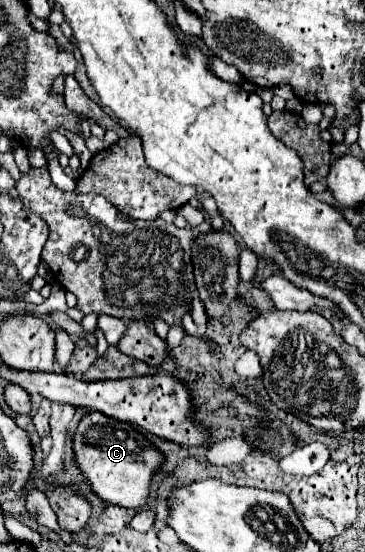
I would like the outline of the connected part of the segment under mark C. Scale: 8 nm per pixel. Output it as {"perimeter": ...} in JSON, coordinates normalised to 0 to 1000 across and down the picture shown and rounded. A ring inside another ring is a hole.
{"perimeter":[[[263,743],[225,757],[203,786],[203,815],[225,855],[241,862],[252,888],[290,909],[318,917],[384,924],[411,906],[411,880],[422,859],[444,848],[455,826],[362,768],[290,757]]]}

